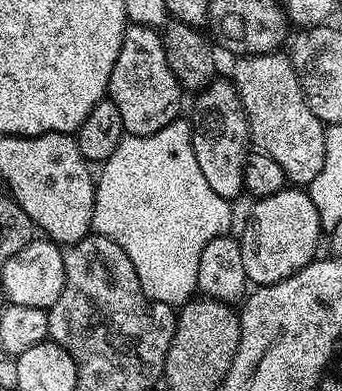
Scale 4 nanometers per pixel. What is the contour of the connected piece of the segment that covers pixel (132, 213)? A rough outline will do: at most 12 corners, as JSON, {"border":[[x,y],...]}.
{"border":[[190,122],[123,135],[92,229],[153,301],[181,307],[231,232]]}

